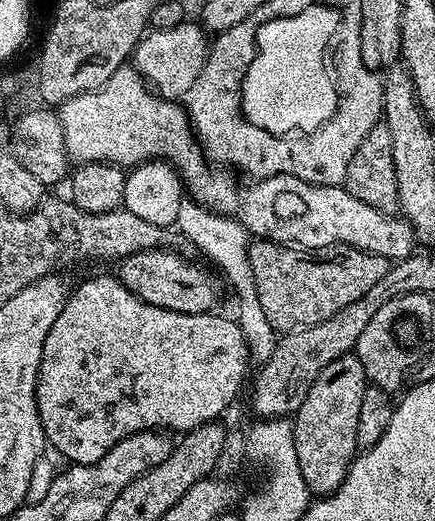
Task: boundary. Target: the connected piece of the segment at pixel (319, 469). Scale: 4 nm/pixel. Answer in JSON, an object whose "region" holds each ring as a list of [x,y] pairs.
{"region":[[[356,354],[336,358],[320,370],[308,390],[308,398],[300,402],[292,417],[296,462],[300,462],[300,474],[315,497],[335,492],[344,482],[350,463],[359,455],[356,425],[360,419],[360,402],[367,387],[364,366],[360,366],[360,358]]]}

